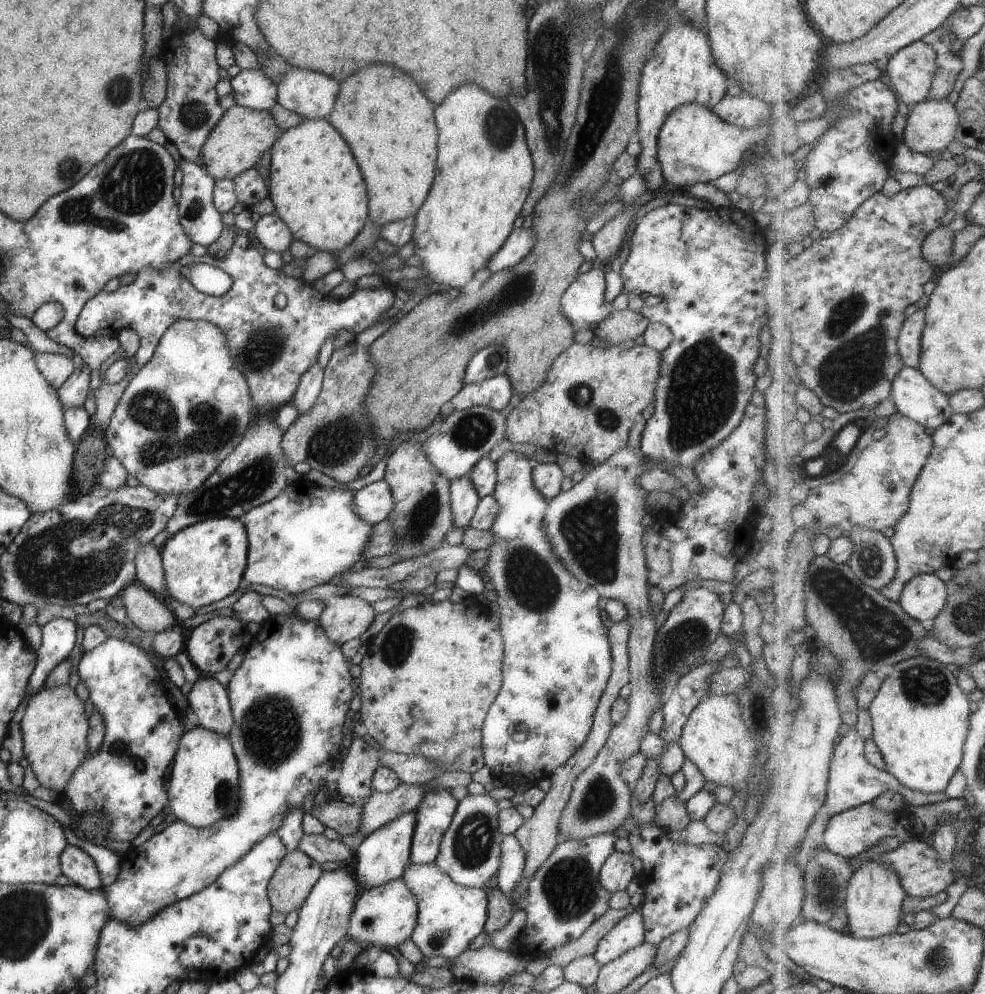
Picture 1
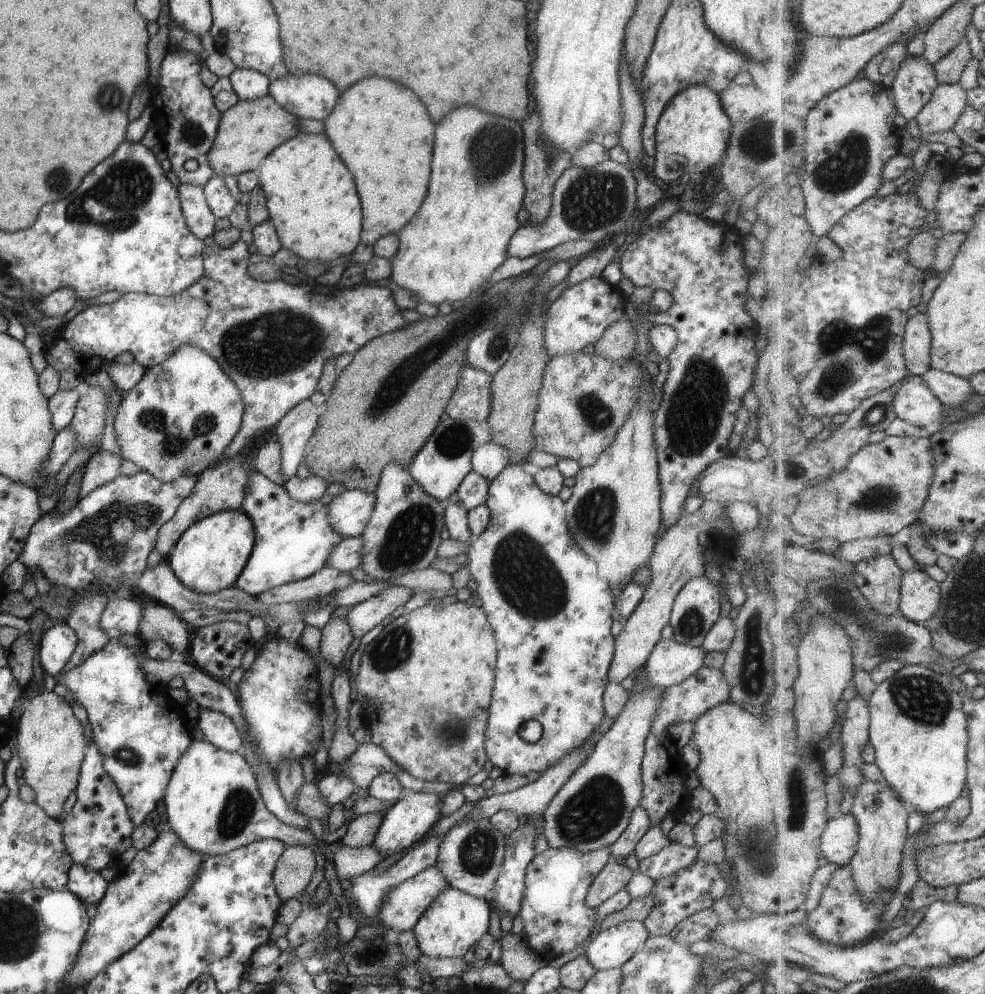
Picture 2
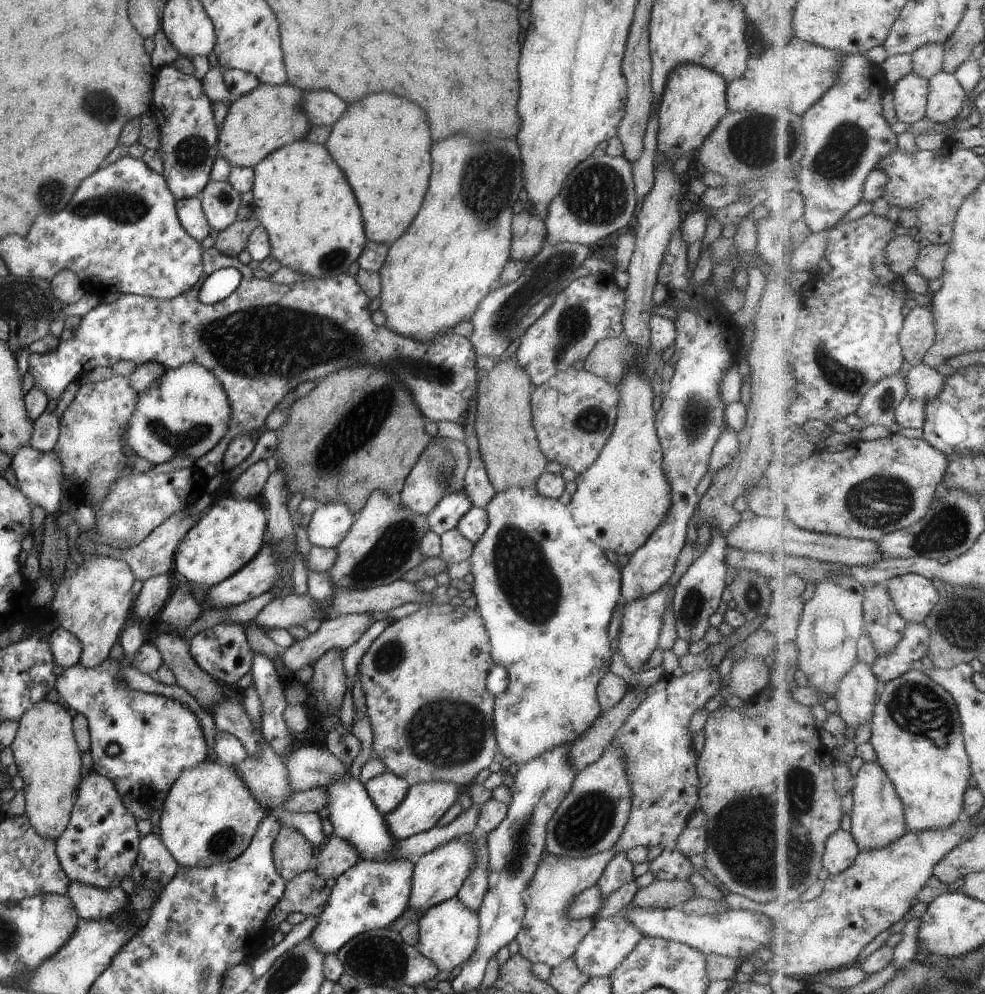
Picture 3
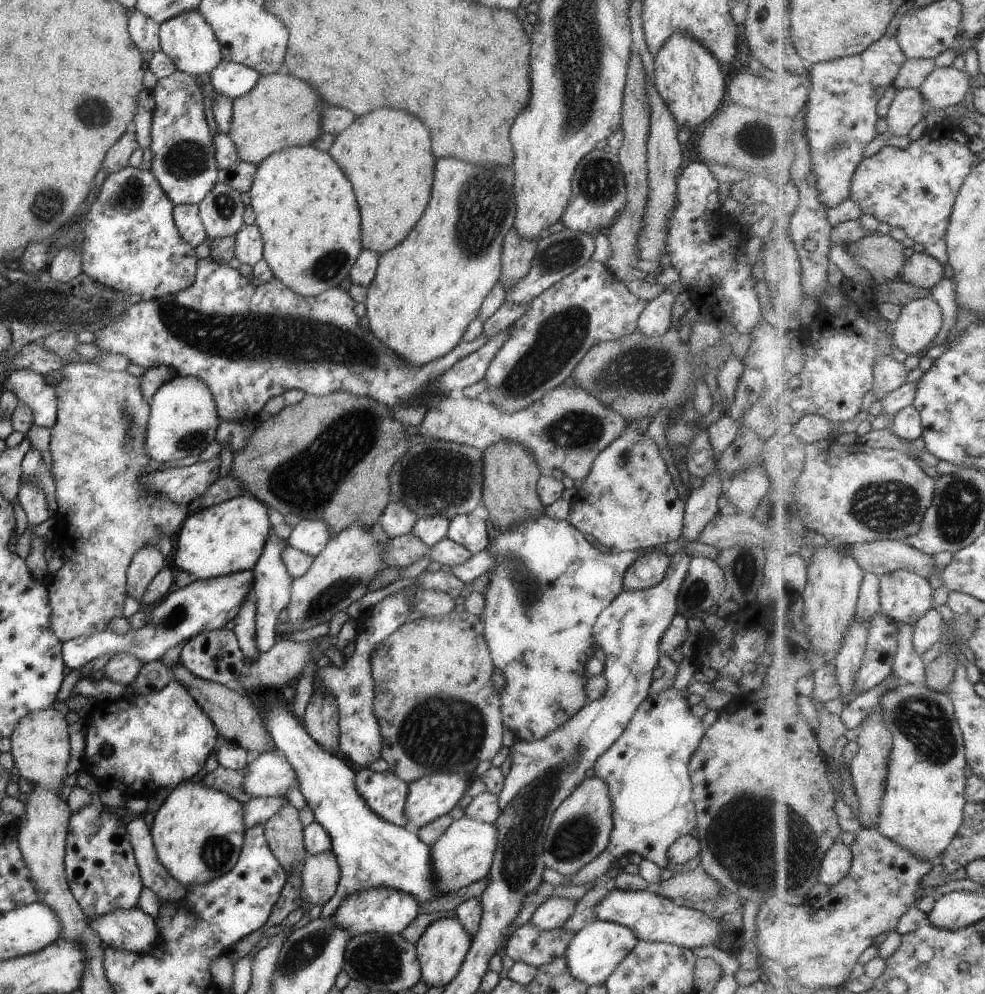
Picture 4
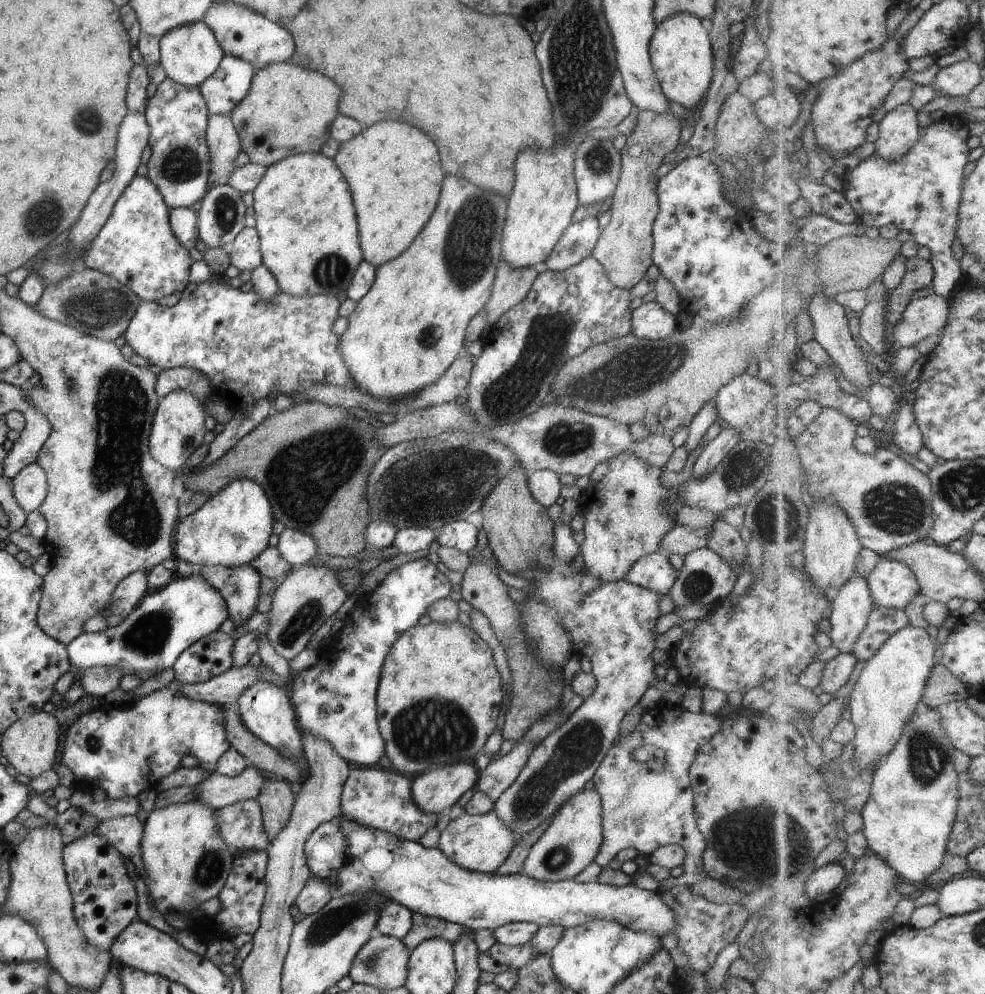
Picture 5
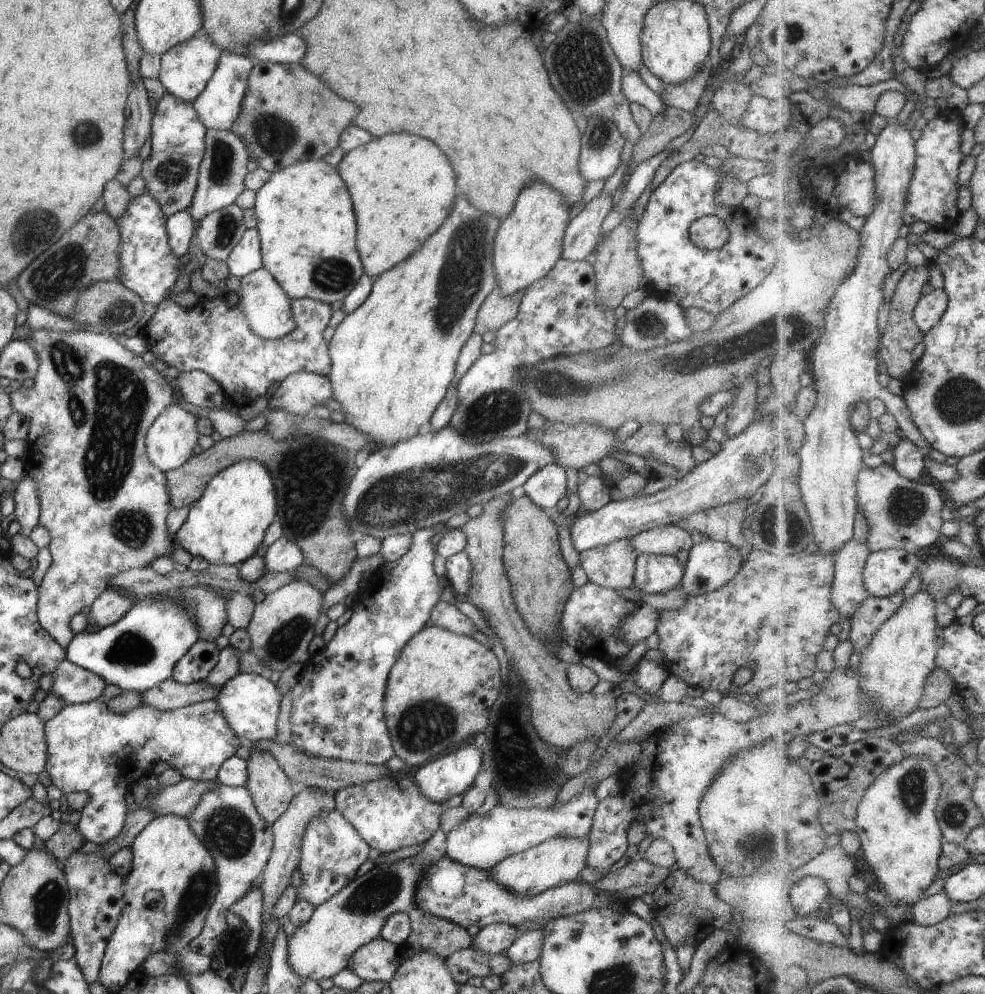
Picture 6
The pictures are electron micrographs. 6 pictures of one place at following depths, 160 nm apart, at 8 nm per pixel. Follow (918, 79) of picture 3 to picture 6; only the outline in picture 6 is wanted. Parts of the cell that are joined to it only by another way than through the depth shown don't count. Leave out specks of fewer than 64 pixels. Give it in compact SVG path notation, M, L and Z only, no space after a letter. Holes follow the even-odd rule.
M888 120L884 129L876 138L874 147L871 148L871 165L875 168L875 198L877 204L873 208L873 214L867 216L866 224L861 230L860 237L862 247L859 248L858 267L855 272L841 284L834 299L831 300L830 308L826 315L826 328L823 336L809 353L808 381L815 386L819 392L817 396L817 406L805 420L805 442L799 450L798 456L801 460L801 491L807 506L807 512L811 516L811 526L813 526L813 536L815 544L819 546L818 554L835 554L843 550L847 542L851 542L855 535L854 525L857 516L858 502L858 482L859 472L863 470L863 449L859 446L857 432L852 427L851 409L857 404L880 399L885 402L887 414L893 416L897 429L901 430L904 437L911 442L915 442L925 460L930 457L930 446L924 439L923 434L913 422L911 412L909 412L902 395L894 395L879 384L879 352L881 336L879 335L879 310L883 302L883 283L891 271L889 256L895 242L899 239L899 230L906 224L907 198L911 194L911 182L915 178L915 140L911 132L907 130L905 124Z

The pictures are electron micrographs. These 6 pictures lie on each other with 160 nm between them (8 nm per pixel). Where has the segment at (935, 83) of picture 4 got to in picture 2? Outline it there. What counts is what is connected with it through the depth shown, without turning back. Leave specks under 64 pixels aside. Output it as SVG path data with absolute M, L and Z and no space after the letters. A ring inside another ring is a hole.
M941 84L934 90L933 99L916 119L916 123L923 135L954 131L968 108L967 91L959 84Z

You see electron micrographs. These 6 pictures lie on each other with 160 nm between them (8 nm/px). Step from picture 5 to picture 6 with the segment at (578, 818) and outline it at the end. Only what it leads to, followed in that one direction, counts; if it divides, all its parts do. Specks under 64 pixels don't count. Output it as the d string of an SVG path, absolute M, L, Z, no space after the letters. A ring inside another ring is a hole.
M555 836L551 840L543 840L541 844L499 860L495 866L487 868L485 874L509 894L523 897L535 896L556 885L567 884L578 878L586 866L585 856L587 856L588 847L587 838L567 838L565 840L561 836Z

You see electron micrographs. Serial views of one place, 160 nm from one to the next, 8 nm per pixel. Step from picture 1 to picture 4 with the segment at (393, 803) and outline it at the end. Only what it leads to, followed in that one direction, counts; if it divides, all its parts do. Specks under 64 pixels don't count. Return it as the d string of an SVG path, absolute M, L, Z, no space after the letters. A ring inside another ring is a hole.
M331 850L307 855L300 864L302 897L305 908L316 911L335 892L340 868Z

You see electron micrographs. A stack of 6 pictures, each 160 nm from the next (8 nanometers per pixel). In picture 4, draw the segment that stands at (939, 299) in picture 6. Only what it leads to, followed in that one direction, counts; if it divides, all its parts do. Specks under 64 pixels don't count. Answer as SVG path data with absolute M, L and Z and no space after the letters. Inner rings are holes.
M930 296L915 299L901 309L895 322L896 346L909 357L922 356L935 342L943 326L941 306Z

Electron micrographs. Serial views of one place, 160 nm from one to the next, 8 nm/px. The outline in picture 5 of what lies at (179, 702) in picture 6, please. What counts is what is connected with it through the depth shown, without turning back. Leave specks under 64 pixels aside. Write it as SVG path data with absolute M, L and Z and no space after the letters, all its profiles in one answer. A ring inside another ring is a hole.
M247 663L200 683L182 683L180 691L189 699L222 707L234 702L244 689L259 680L258 666Z

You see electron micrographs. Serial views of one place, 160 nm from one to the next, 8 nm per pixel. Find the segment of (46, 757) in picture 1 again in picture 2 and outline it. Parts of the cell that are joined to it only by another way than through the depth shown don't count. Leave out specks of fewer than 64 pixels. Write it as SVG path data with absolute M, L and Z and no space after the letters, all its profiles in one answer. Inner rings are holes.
M50 688L33 696L22 710L17 720L15 752L23 769L25 785L33 792L33 804L53 820L63 817L63 804L71 792L75 791L81 762L87 742L83 738L82 726L75 720L70 704L60 698Z

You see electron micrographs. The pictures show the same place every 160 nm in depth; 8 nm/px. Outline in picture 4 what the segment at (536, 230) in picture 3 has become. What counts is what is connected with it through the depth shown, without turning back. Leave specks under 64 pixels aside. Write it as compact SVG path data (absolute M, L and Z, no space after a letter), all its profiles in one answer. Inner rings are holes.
M513 226L505 233L501 249L501 270L498 280L505 292L510 291L529 270L539 238L522 239Z

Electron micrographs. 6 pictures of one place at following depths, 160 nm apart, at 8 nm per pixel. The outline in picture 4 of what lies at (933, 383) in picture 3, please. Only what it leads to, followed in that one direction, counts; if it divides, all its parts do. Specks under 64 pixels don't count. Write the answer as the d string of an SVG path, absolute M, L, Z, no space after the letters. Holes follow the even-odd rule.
M918 382L907 383L898 388L892 394L888 394L887 398L881 401L883 407L882 416L871 419L871 428L873 430L883 430L889 426L889 422L894 420L895 415L904 408L914 404L918 391Z

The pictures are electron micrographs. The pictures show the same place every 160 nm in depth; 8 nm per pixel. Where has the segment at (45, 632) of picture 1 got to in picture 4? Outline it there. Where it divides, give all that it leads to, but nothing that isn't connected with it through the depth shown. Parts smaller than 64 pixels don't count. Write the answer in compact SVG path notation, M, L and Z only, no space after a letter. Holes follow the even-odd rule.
M252 569L205 580L195 578L182 589L170 590L159 602L149 607L150 619L138 629L130 628L124 635L118 635L108 629L91 636L79 635L61 642L64 666L71 670L83 666L97 656L113 653L135 655L142 664L159 659L168 648L183 644L200 632L220 629L233 619L250 594L253 579Z

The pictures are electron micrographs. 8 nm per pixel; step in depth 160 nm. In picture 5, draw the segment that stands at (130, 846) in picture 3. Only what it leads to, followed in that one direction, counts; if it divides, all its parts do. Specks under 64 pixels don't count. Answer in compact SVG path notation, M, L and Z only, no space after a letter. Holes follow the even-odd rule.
M91 832L64 846L61 858L75 924L87 946L108 952L115 936L137 918L137 896L122 856L105 842L103 836Z

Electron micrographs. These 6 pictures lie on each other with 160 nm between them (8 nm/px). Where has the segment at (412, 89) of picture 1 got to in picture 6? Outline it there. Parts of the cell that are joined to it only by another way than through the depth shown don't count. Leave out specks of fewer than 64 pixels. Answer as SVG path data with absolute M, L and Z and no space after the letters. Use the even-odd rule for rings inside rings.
M405 132L373 138L365 146L345 153L335 170L349 190L357 222L357 252L361 258L363 273L372 280L391 270L393 264L405 260L423 244L423 240L431 232L439 228L443 218L449 214L451 200L455 196L455 174L443 152L429 140Z

